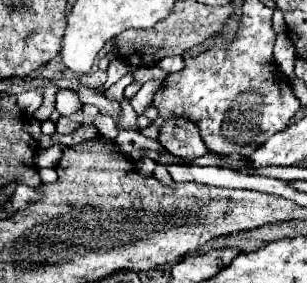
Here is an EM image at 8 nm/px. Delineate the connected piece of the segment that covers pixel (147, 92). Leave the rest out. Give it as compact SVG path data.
M149 80L149 82L145 82L143 88L129 100L129 104L133 106L133 110L135 110L139 116L145 114L145 110L147 110L149 106L153 106L153 96L155 96L155 92L159 90L159 86L161 86L161 82Z

